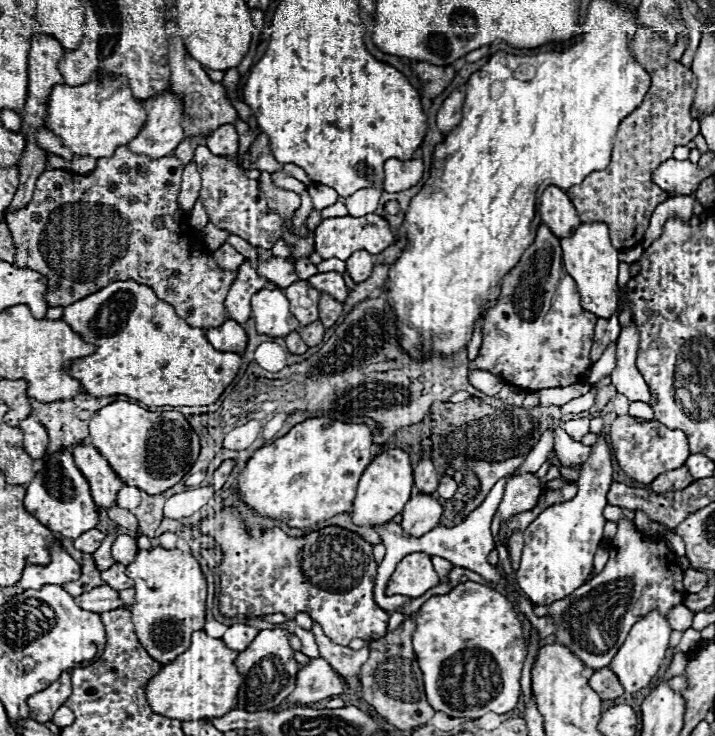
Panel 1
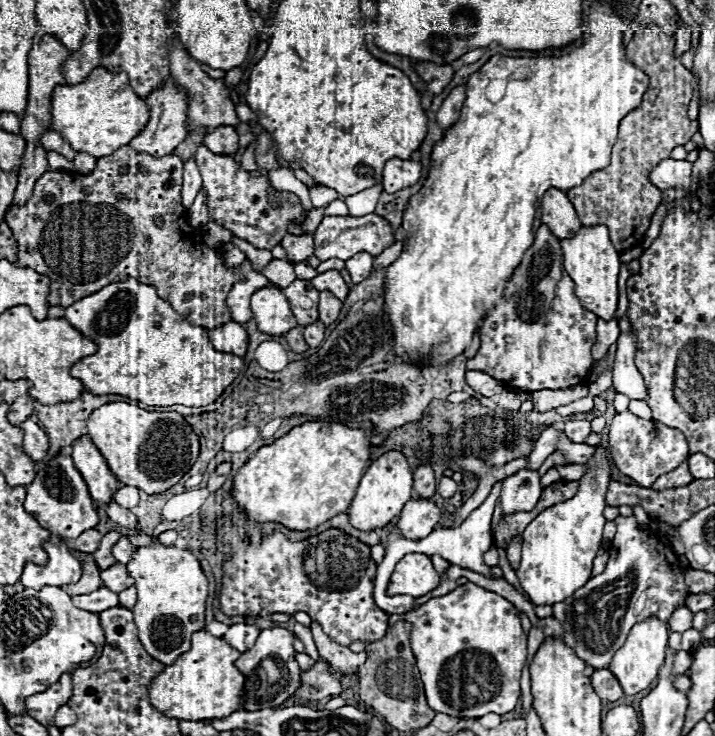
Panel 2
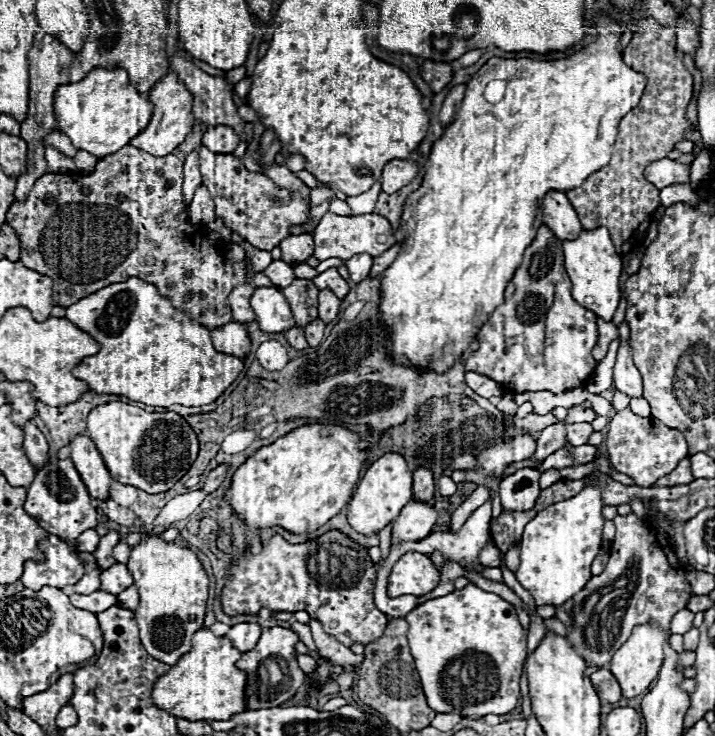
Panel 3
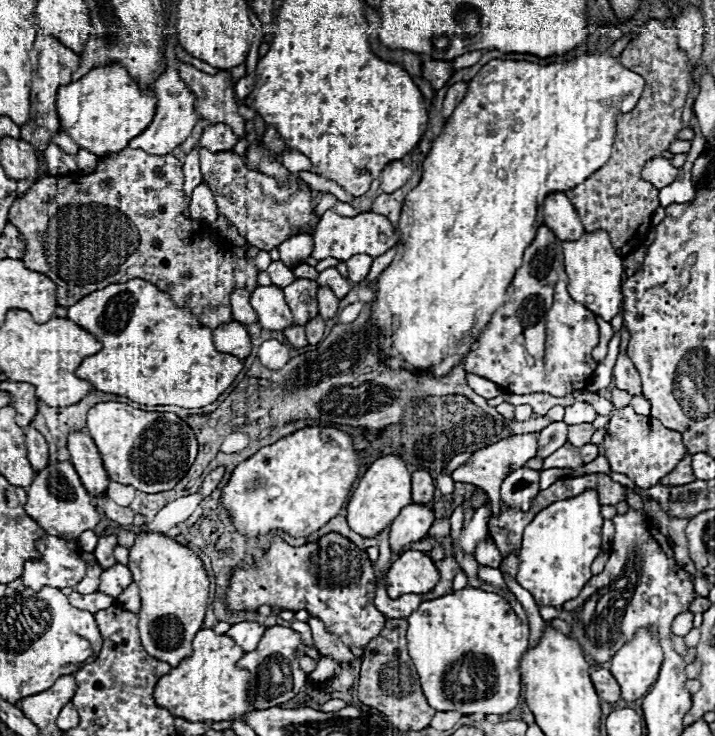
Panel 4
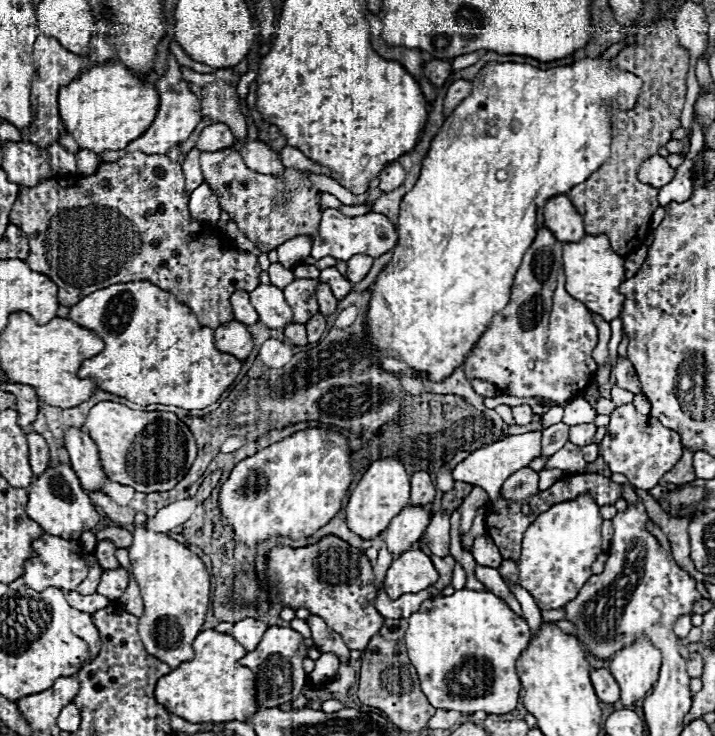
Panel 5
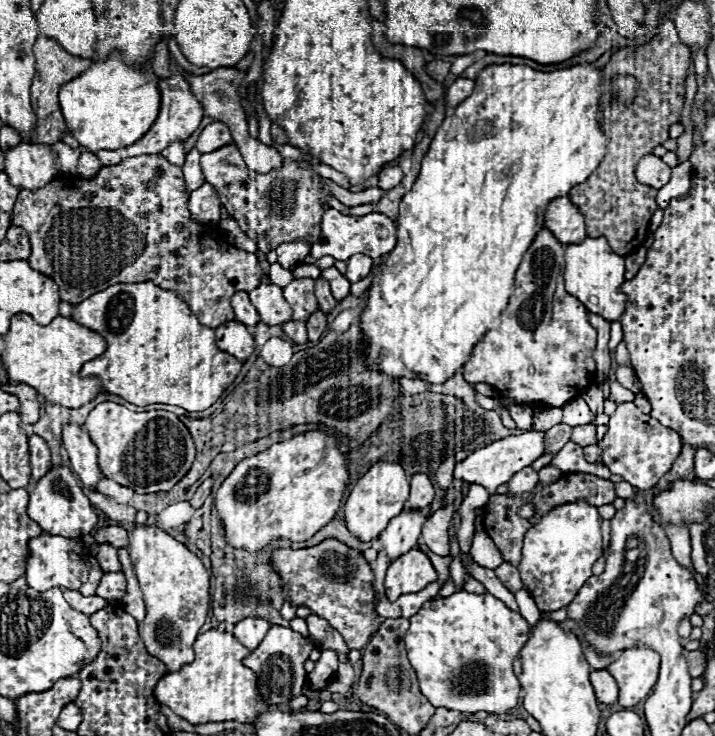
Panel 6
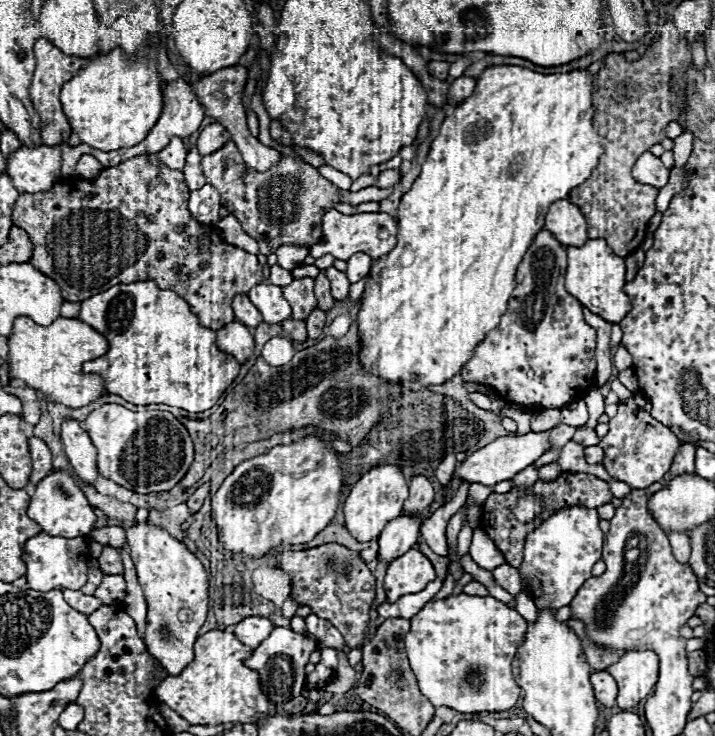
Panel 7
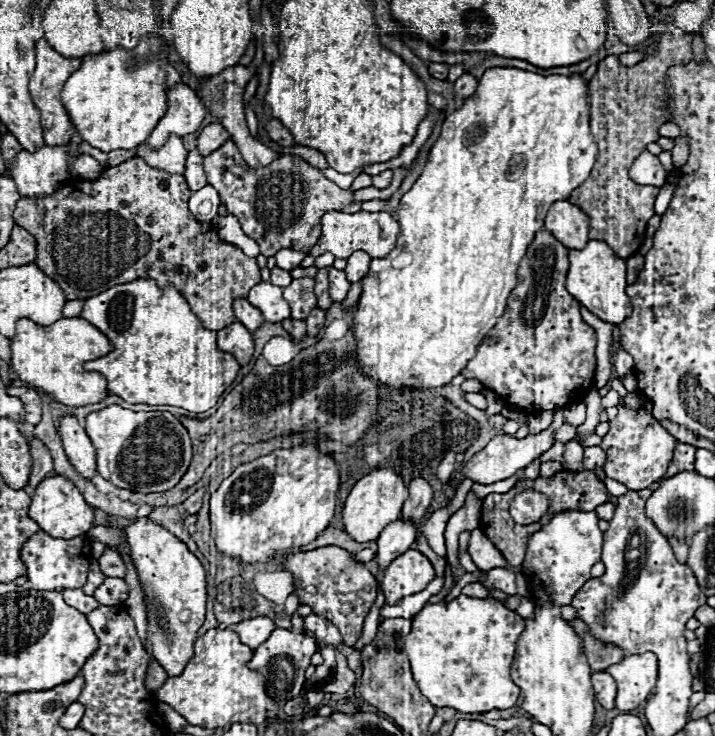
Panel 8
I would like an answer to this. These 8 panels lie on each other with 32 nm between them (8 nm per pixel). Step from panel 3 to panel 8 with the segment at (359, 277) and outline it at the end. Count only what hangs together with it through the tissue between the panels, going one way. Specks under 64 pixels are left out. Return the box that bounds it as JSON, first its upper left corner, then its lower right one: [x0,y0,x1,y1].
[344,250,372,282]

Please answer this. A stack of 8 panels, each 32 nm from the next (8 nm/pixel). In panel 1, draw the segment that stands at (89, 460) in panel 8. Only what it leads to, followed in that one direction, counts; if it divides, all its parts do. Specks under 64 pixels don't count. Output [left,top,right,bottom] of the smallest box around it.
[72,440,124,508]

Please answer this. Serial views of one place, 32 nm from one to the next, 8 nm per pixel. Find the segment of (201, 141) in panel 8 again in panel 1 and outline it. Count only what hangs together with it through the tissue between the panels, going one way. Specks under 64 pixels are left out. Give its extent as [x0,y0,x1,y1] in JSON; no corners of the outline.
[206,124,238,156]

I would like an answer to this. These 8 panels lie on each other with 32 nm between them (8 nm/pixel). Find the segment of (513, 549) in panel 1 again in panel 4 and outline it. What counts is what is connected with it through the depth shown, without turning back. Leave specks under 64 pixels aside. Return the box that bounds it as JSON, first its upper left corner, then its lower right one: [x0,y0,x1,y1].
[500,554,518,578]

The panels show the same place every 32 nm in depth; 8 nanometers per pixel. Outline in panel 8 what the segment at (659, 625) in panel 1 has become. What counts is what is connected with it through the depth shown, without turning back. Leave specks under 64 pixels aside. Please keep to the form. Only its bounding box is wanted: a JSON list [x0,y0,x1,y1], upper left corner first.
[606,654,658,710]

